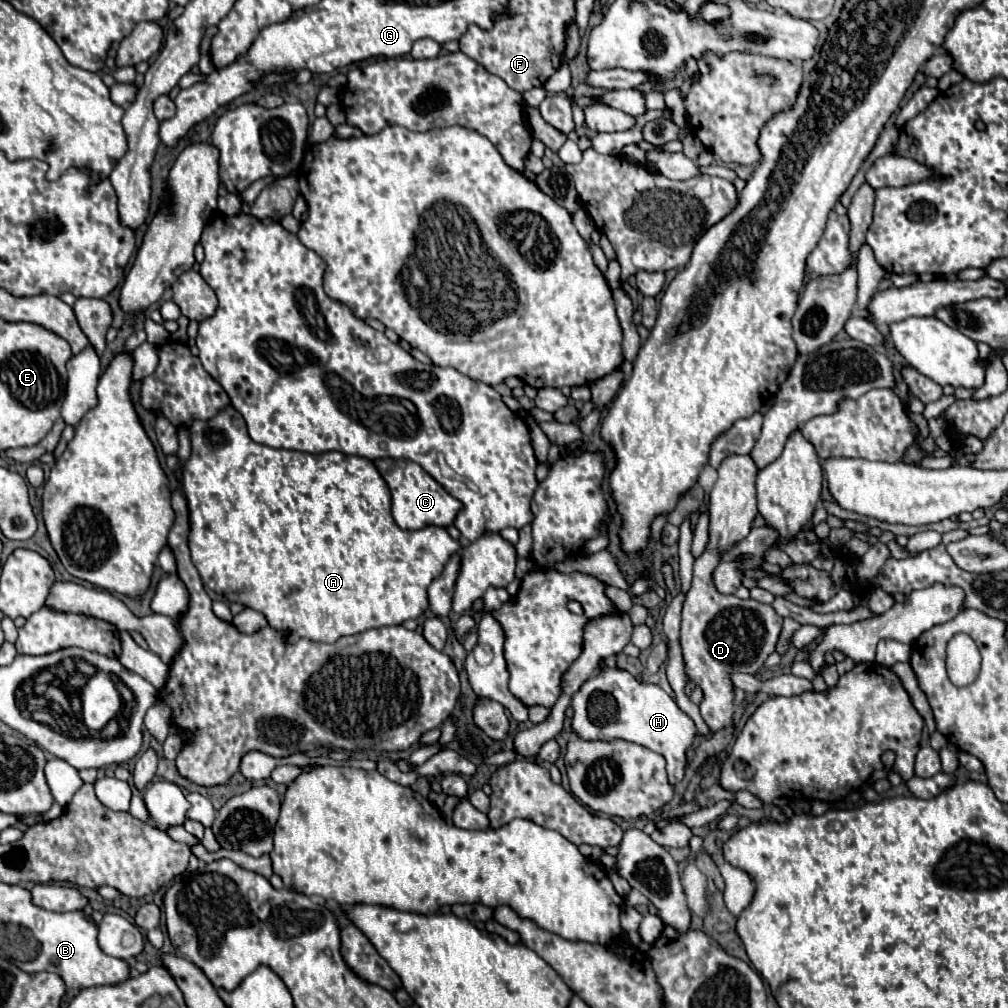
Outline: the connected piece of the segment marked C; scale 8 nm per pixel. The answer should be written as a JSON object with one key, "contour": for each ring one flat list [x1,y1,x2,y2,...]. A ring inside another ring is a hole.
{"contour":[[385,458,375,460,375,466,389,486,393,500,393,518,403,530,421,530,425,526,447,528,453,524,457,512,461,510,461,502,453,498,449,492,445,492,445,488,437,484,437,480,433,480,419,464,411,460]]}

